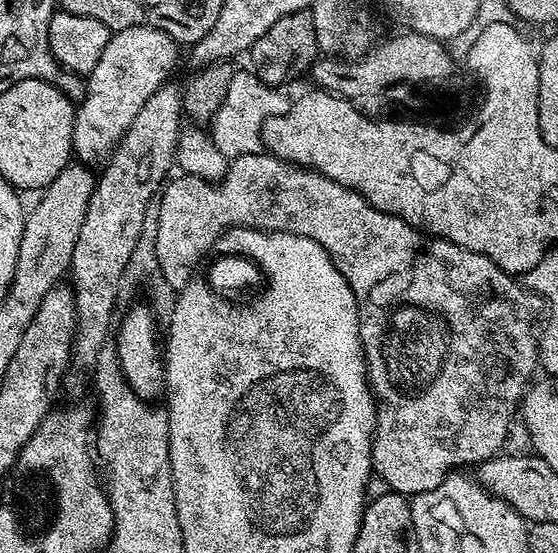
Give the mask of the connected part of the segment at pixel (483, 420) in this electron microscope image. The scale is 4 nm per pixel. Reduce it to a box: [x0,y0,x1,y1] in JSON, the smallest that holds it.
[154,153,542,497]

